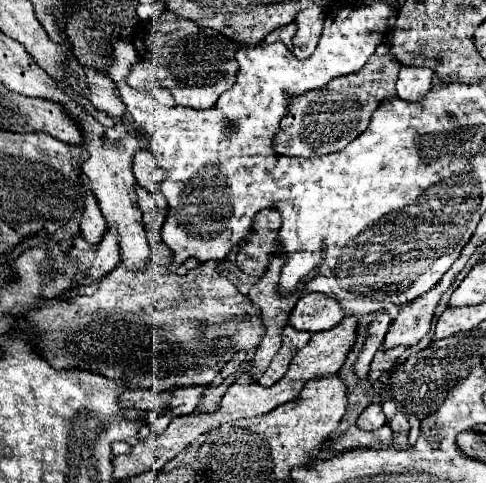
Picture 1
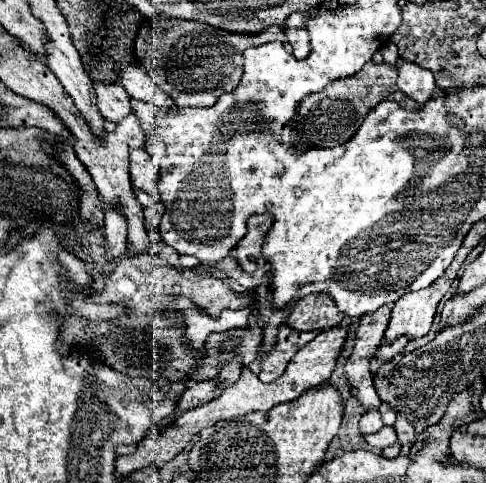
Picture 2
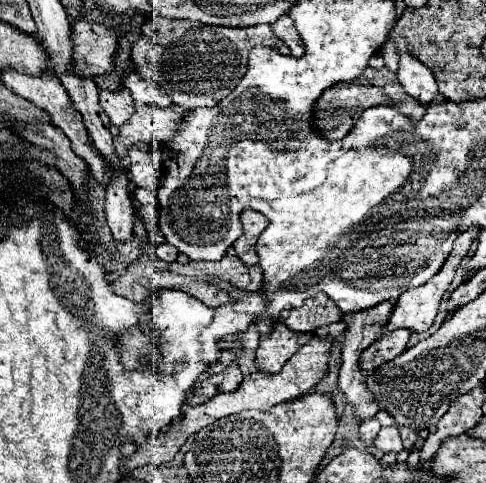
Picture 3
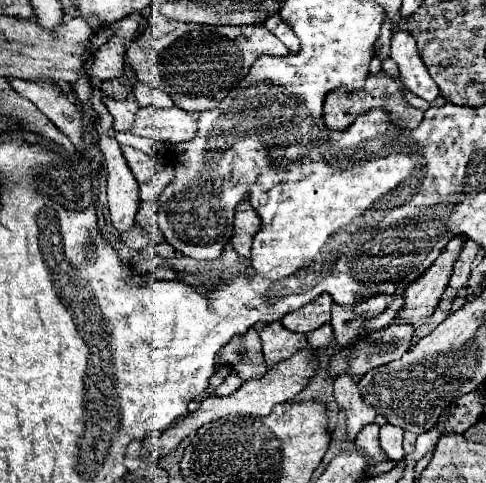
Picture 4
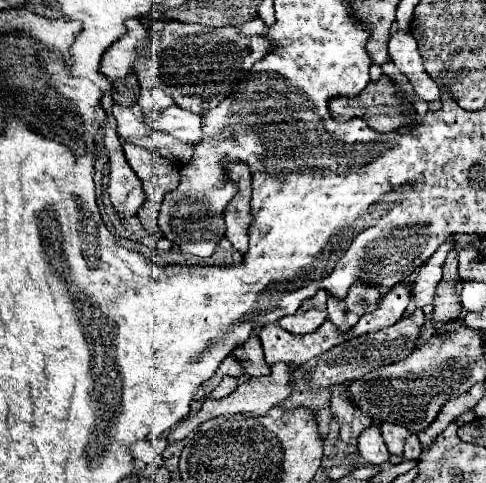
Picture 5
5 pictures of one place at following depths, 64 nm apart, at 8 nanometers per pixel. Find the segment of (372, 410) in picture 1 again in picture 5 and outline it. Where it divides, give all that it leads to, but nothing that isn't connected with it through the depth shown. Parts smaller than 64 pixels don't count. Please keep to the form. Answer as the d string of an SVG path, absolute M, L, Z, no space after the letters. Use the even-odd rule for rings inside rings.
M370 426L370 428L366 428L360 434L358 452L372 466L382 466L384 462L388 462L390 452L388 452L388 448L384 444L384 438L380 436L380 428L378 426Z

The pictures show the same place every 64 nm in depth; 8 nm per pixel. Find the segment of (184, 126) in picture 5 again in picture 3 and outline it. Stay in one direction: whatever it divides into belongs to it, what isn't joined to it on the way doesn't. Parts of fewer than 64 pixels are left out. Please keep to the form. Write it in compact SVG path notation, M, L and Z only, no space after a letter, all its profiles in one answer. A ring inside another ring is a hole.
M138 106L128 124L120 128L120 138L114 140L116 154L120 160L124 160L126 150L138 142L168 142L172 136L176 136L180 120L184 120L184 114L178 114L172 108Z

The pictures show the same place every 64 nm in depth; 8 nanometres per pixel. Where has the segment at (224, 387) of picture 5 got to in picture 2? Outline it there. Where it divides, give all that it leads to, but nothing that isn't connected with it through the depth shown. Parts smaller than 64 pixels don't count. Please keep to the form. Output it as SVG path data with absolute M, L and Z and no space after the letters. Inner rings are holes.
M236 358L236 360L228 362L228 364L220 370L218 380L220 380L222 384L226 384L226 386L232 386L232 384L236 384L236 380L240 378L240 372L242 372L242 362Z

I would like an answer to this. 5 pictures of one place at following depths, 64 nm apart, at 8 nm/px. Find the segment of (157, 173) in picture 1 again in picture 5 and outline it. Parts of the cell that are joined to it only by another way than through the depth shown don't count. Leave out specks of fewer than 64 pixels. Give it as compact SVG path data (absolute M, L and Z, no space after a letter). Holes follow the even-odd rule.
M124 142L122 148L124 148L124 154L126 154L128 164L138 174L138 178L140 180L146 180L150 176L150 172L152 172L152 158L154 158L154 154L148 148L134 146L130 142Z

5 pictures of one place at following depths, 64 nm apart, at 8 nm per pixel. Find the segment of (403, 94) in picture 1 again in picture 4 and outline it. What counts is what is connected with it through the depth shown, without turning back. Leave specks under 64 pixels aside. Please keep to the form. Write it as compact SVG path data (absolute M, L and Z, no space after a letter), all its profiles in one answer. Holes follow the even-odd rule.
M396 32L392 36L392 44L390 44L390 58L398 64L400 68L400 76L404 80L404 84L420 98L432 102L434 98L438 98L438 86L434 84L434 80L430 78L418 48L416 48L416 40L412 40L412 36L408 32Z

